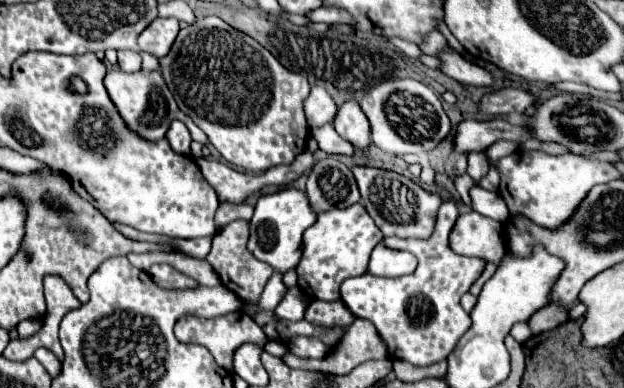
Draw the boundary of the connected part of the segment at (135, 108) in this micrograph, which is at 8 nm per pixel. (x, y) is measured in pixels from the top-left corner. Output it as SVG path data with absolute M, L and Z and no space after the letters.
M112 70L106 74L104 78L104 86L108 90L108 96L110 100L116 104L116 110L118 114L122 116L126 128L134 134L138 134L140 138L144 140L160 140L164 138L168 126L170 126L172 120L182 120L187 125L188 130L191 133L192 140L200 142L200 144L206 144L208 142L207 136L194 124L189 116L186 116L178 106L176 106L176 100L174 96L170 94L168 86L164 84L160 72L152 72L152 74L146 74L146 72L136 72L136 74L126 74L122 70Z

